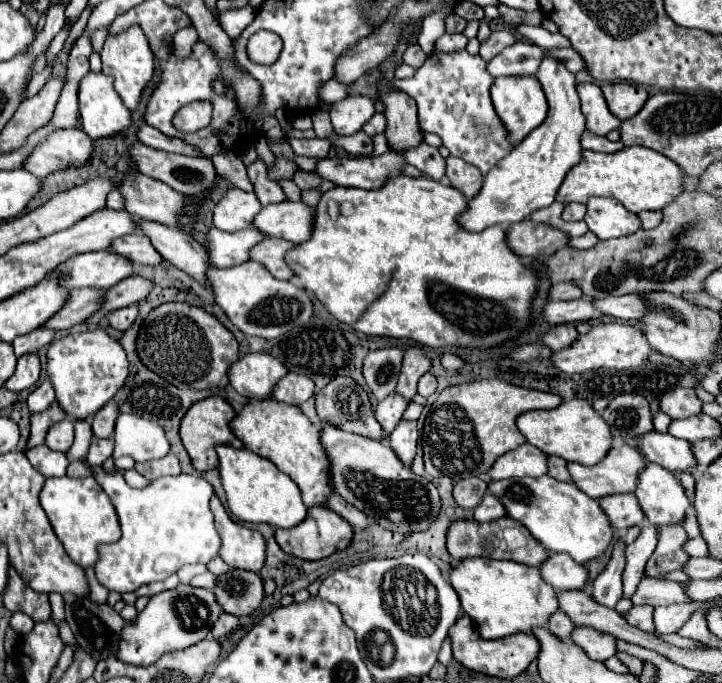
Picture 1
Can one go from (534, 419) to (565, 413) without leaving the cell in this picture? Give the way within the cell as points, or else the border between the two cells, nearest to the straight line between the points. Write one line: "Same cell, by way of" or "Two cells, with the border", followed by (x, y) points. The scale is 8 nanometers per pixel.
Same cell, by way of (550, 426)

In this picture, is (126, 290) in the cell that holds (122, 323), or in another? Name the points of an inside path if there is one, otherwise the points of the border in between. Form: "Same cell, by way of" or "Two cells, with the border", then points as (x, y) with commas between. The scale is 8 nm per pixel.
Two cells, with the border (105, 318), (110, 312), (119, 310), (120, 308), (127, 308), (128, 306), (137, 305)

